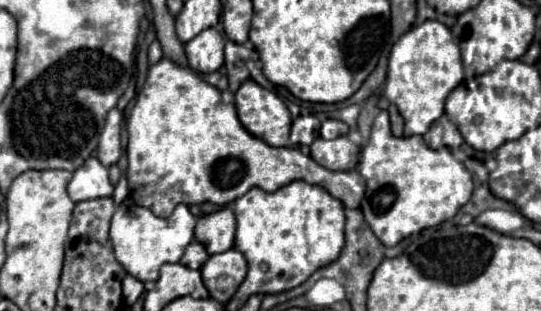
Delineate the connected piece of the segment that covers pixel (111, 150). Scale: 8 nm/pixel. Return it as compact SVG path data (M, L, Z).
M113 108L107 114L107 122L105 122L105 128L99 138L97 158L107 168L111 164L117 164L121 158L121 122L123 122L121 112L117 108Z

